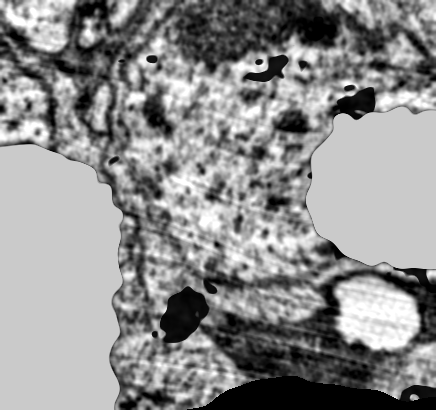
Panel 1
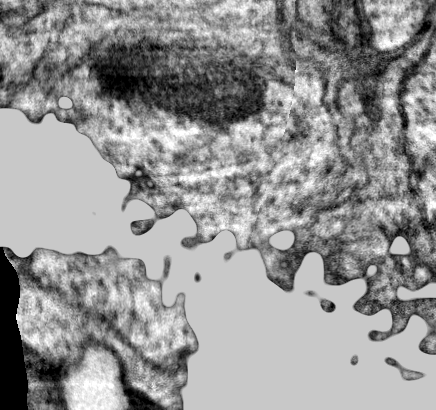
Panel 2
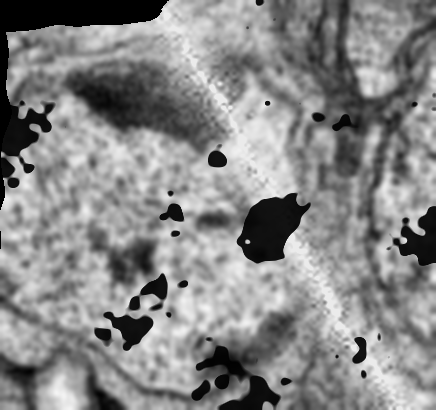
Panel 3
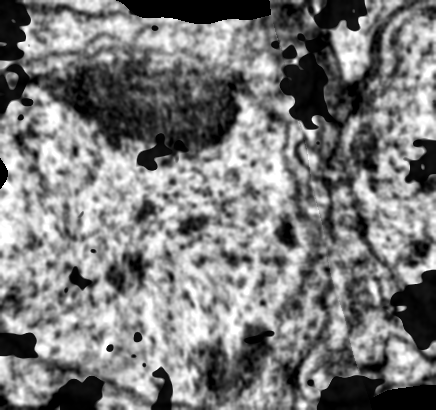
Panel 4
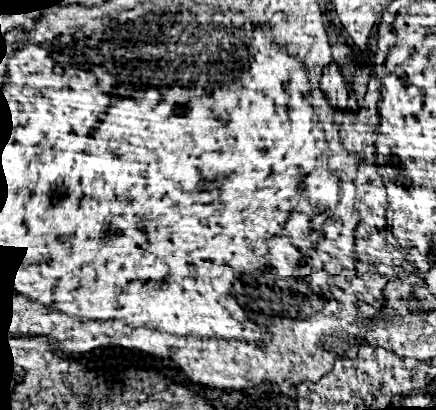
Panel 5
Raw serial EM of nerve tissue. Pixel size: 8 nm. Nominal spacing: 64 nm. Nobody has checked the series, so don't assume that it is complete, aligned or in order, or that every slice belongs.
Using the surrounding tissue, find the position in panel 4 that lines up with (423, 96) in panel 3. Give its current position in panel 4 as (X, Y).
(400, 81)

